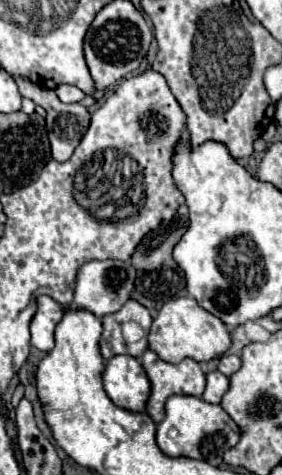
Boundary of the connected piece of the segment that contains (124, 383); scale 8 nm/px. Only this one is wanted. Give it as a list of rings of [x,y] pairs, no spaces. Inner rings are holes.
[[[113,356],[111,360],[107,360],[103,386],[107,396],[119,408],[145,412],[147,398],[151,394],[151,382],[137,358]]]

